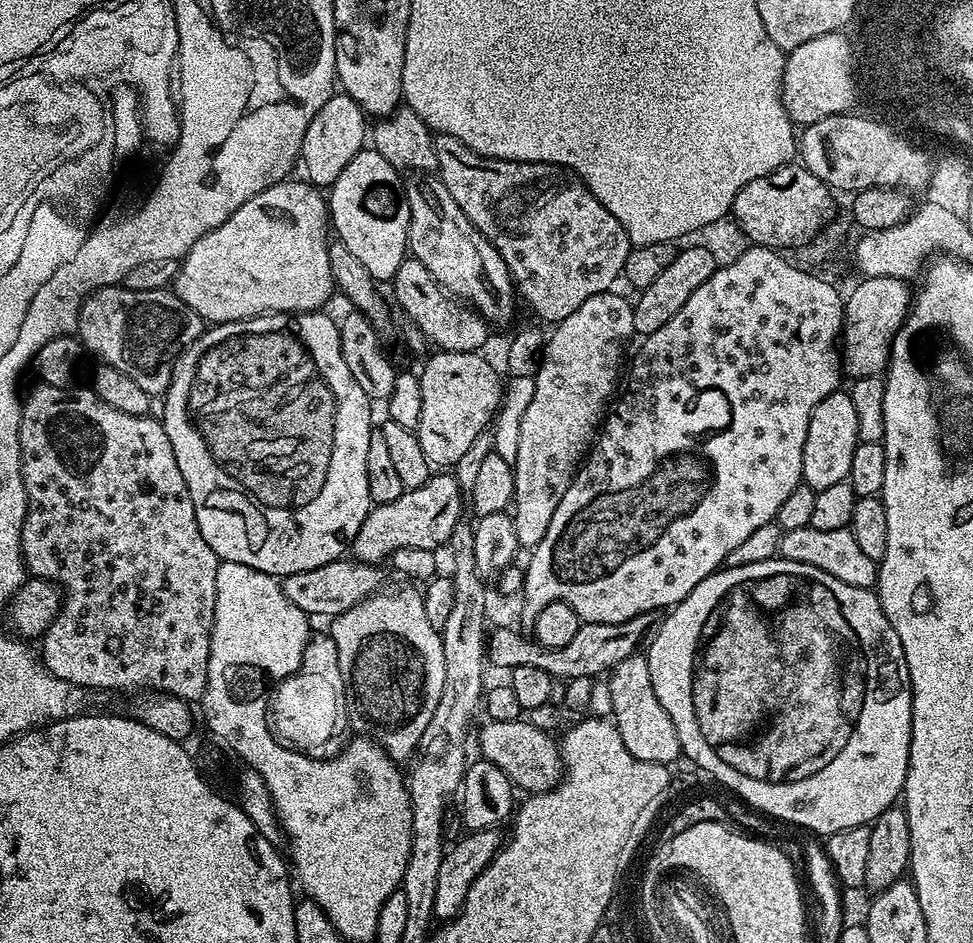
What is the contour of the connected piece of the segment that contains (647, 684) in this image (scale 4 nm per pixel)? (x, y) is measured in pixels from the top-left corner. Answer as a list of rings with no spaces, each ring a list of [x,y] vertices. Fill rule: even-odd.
[[[635,654],[618,662],[607,677],[607,682],[610,688],[610,698],[613,699],[610,716],[622,738],[622,746],[626,746],[626,750],[630,750],[630,754],[634,754],[634,758],[638,758],[642,762],[675,765],[675,760],[681,759],[682,756],[678,730],[674,730],[674,722],[670,722],[670,714],[666,714],[666,710],[662,710],[662,702],[658,702],[658,694],[654,694],[654,682],[650,682],[647,655]]]

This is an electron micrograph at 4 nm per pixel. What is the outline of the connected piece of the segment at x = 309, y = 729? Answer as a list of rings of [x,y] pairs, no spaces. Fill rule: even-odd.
[[[313,633],[303,651],[300,670],[281,679],[269,693],[267,724],[287,745],[306,756],[327,759],[336,754],[337,745],[328,744],[350,724],[350,702],[345,680],[338,666],[338,652],[329,633]]]

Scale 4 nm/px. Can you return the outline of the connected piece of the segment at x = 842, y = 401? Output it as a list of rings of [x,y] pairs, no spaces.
[[[837,390],[826,394],[810,414],[810,426],[806,426],[806,446],[802,446],[803,483],[809,484],[815,492],[826,490],[826,486],[845,483],[854,462],[854,450],[861,443],[858,434],[858,414],[854,411],[852,393]]]

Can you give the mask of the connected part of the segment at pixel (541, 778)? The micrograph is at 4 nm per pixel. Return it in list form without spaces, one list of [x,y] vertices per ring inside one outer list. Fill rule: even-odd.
[[[525,718],[514,722],[494,722],[488,720],[480,732],[479,755],[494,762],[506,778],[512,780],[517,789],[525,788],[525,793],[547,792],[561,779],[564,761],[560,759],[557,741],[547,731],[536,729]]]

